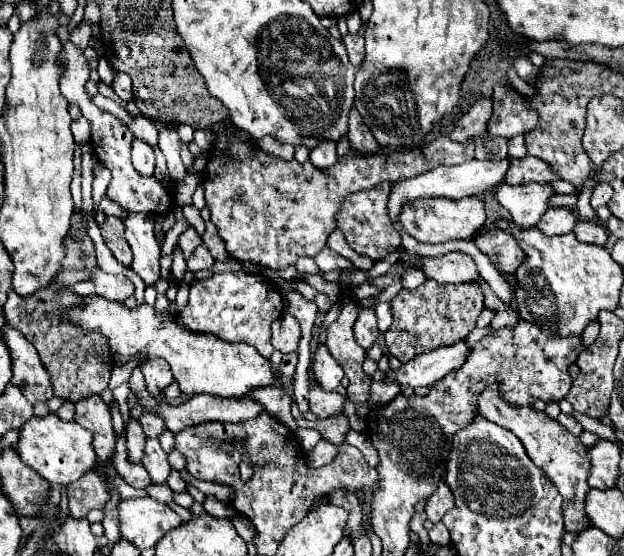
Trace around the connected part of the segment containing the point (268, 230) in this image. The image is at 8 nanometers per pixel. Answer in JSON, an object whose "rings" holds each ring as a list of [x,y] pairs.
{"rings":[[[228,119],[226,125],[228,129],[220,133],[214,149],[210,149],[212,159],[204,171],[206,205],[228,255],[272,271],[294,265],[300,255],[314,257],[326,245],[328,235],[336,229],[334,215],[346,195],[370,189],[382,181],[412,179],[438,165],[460,165],[462,161],[474,159],[476,145],[474,141],[462,145],[448,137],[438,137],[420,149],[344,157],[328,167],[328,171],[320,171],[312,167],[310,159],[298,163],[296,159],[284,161],[270,157],[254,141],[240,141]]]}

